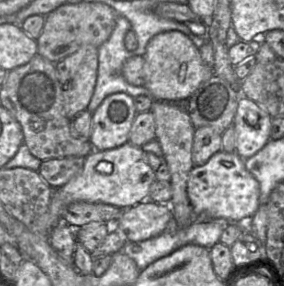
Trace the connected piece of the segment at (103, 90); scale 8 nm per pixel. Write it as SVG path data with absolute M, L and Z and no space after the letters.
M119 16L116 25L113 29L112 34L99 48L98 48L98 73L96 86L94 89L93 96L89 102L89 105L86 110L93 113L97 107L102 103L102 101L109 95L114 93L126 93L133 98L137 96L144 95L150 97L151 93L144 86L135 86L128 83L122 74L122 68L125 61L133 56L136 56L135 53L138 53L138 47L136 50L129 51L124 44L124 38L126 33L131 29L131 24L123 16Z

